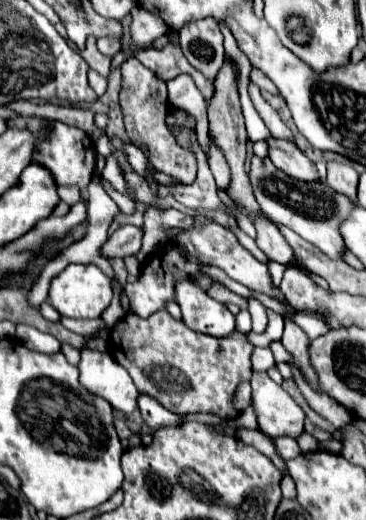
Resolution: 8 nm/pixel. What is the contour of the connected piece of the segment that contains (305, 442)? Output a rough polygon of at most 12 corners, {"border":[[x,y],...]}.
{"border":[[308,432],[298,436],[302,452],[318,450],[318,440]]}

